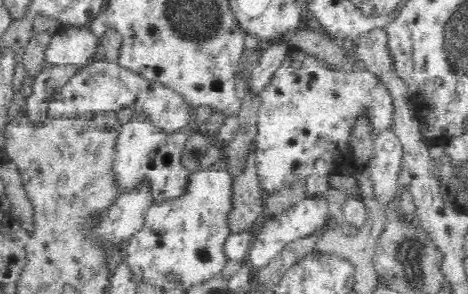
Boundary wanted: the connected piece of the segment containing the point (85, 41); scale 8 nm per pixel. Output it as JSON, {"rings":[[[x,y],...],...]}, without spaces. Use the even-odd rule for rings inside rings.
{"rings":[[[64,25],[59,33],[51,37],[50,43],[45,50],[45,61],[43,68],[76,65],[77,69],[86,68],[86,62],[91,61],[99,49],[99,39],[85,25]]]}

